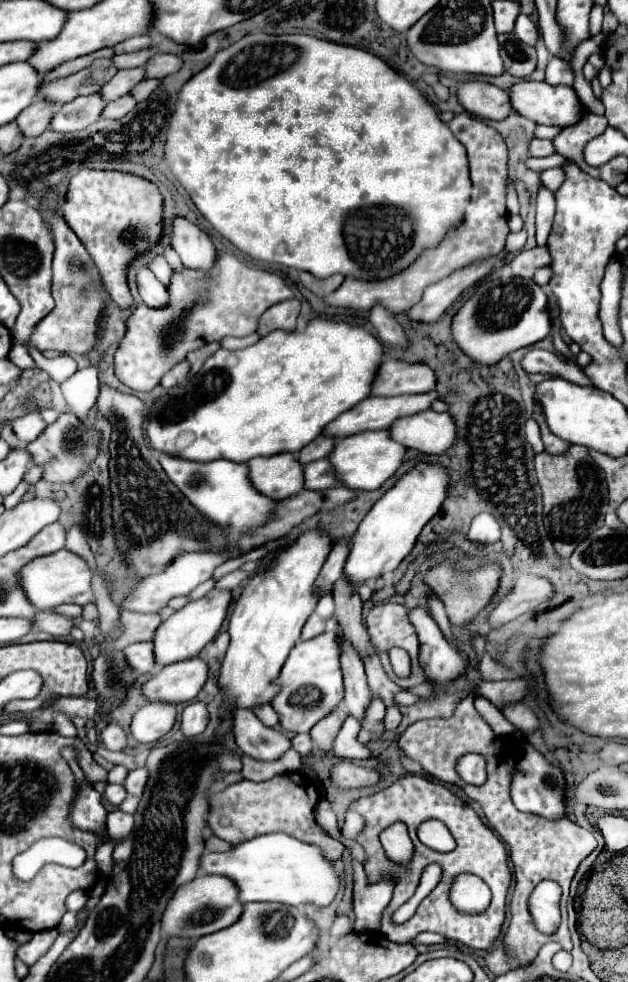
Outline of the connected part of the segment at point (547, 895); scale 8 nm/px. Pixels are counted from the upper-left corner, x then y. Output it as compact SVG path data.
M542 881L530 897L530 913L542 933L554 933L560 923L560 887L554 881Z

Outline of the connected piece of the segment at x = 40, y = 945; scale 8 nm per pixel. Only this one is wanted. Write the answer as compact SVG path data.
M52 929L52 931L42 931L42 933L34 933L34 937L32 937L26 945L22 945L16 955L18 955L26 965L32 965L36 959L40 959L40 957L50 949L50 945L52 945L52 941L56 939L56 935L58 935L56 929Z

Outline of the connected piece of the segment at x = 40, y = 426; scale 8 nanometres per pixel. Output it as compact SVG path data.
M40 411L28 413L28 415L18 417L18 419L12 419L10 425L12 425L14 433L20 437L20 441L24 441L24 443L34 441L46 429L46 421L42 419Z

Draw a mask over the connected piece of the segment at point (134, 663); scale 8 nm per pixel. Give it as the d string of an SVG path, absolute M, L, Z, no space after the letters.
M134 643L124 649L126 661L136 673L154 673L158 665L154 663L154 651L152 643Z

